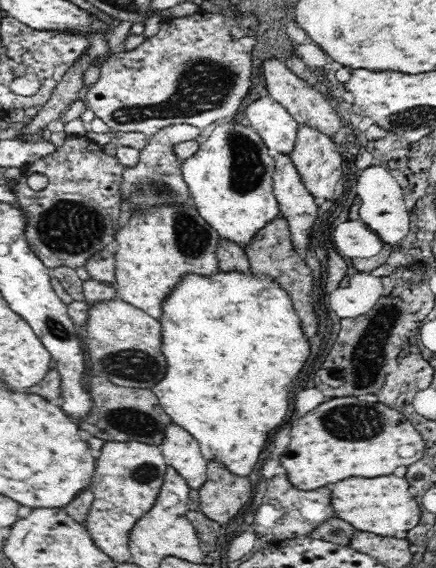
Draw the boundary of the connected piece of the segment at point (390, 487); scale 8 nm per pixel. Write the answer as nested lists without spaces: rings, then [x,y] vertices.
[[[394,474],[382,478],[348,478],[330,484],[328,488],[332,488],[332,506],[338,518],[352,524],[356,531],[394,537],[396,532],[410,530],[420,524],[420,510],[416,500],[408,492],[410,484],[406,482],[406,478],[398,478]]]

